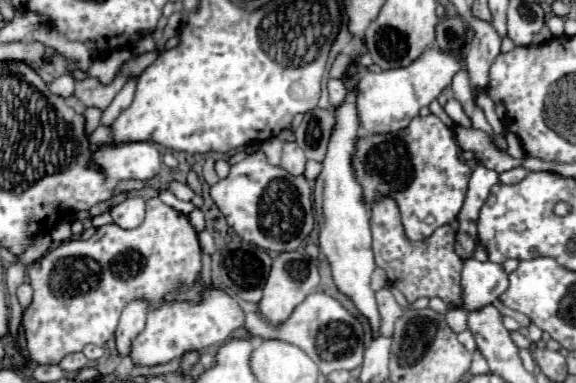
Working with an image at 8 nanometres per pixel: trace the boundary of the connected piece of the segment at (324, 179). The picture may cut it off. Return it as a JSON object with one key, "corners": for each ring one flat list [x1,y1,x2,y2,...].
{"corners":[[362,44,358,56,354,56,342,76,342,82,346,86,346,98,344,102,334,110,336,124,330,134,328,154,322,162,322,172,316,178,314,186,314,210,316,220,320,226,320,252,328,258,334,282,338,290,346,296,350,296,356,304,356,308,370,320,370,326,374,330,374,336,378,336,380,316,374,300,374,292,370,290,370,274,374,272,374,254,372,254,372,232,370,232,370,208,364,200,364,192,360,188,360,182,356,180,356,174,352,172,352,152,356,152,358,144,358,130,360,130,360,118,356,110,356,98,358,88,356,80,362,74,360,56,368,54,366,44]]}

